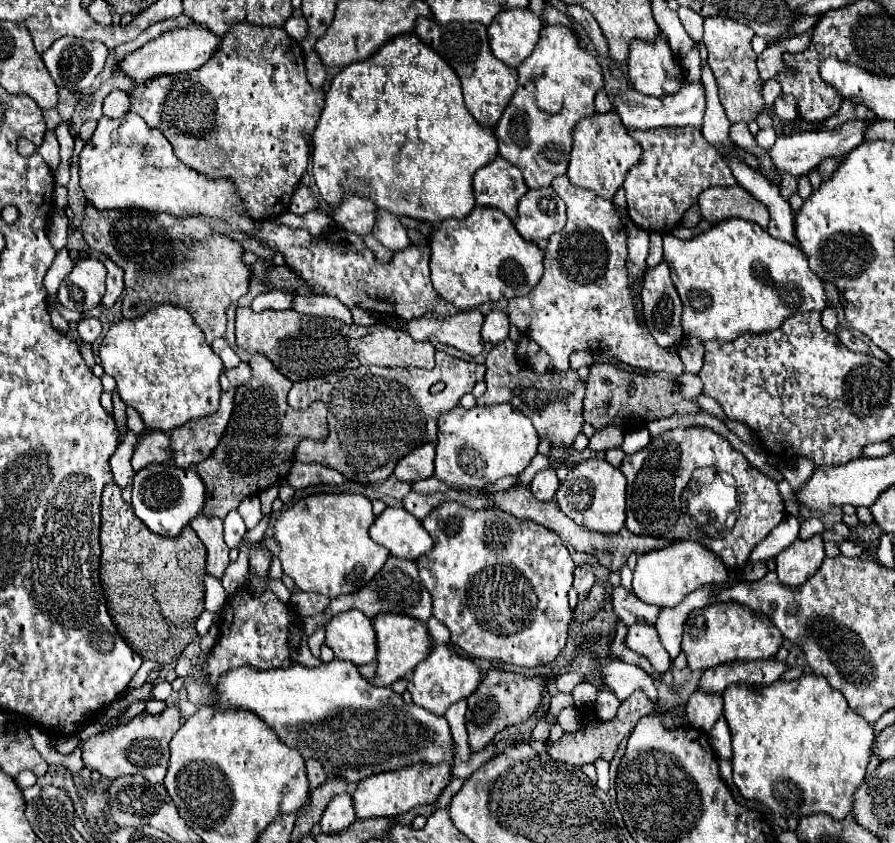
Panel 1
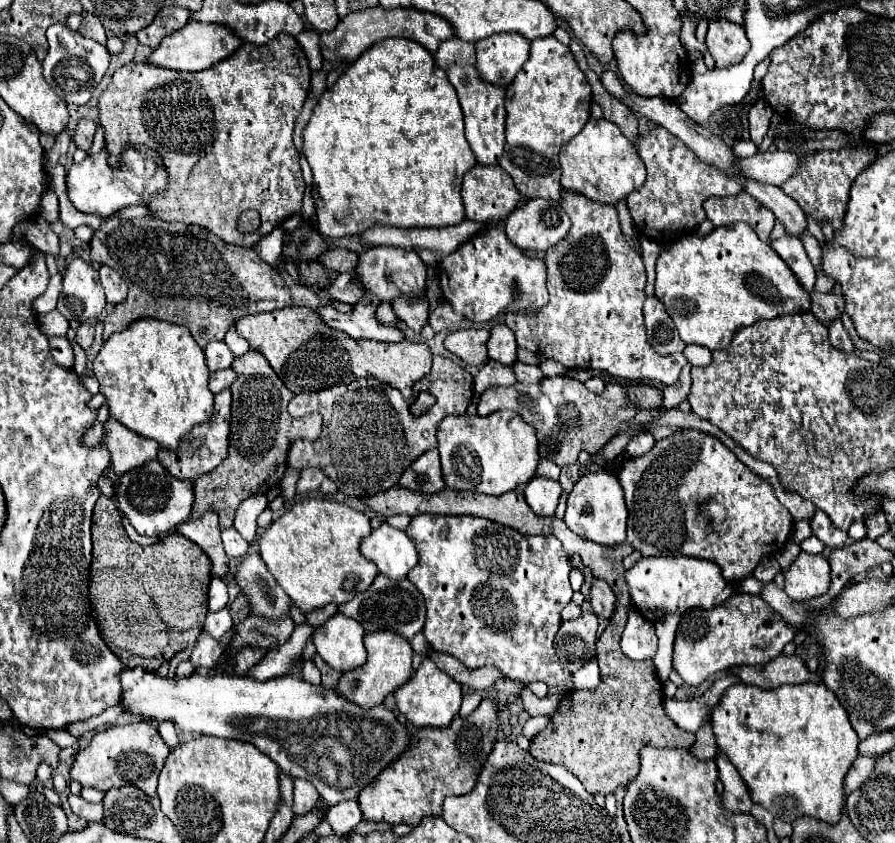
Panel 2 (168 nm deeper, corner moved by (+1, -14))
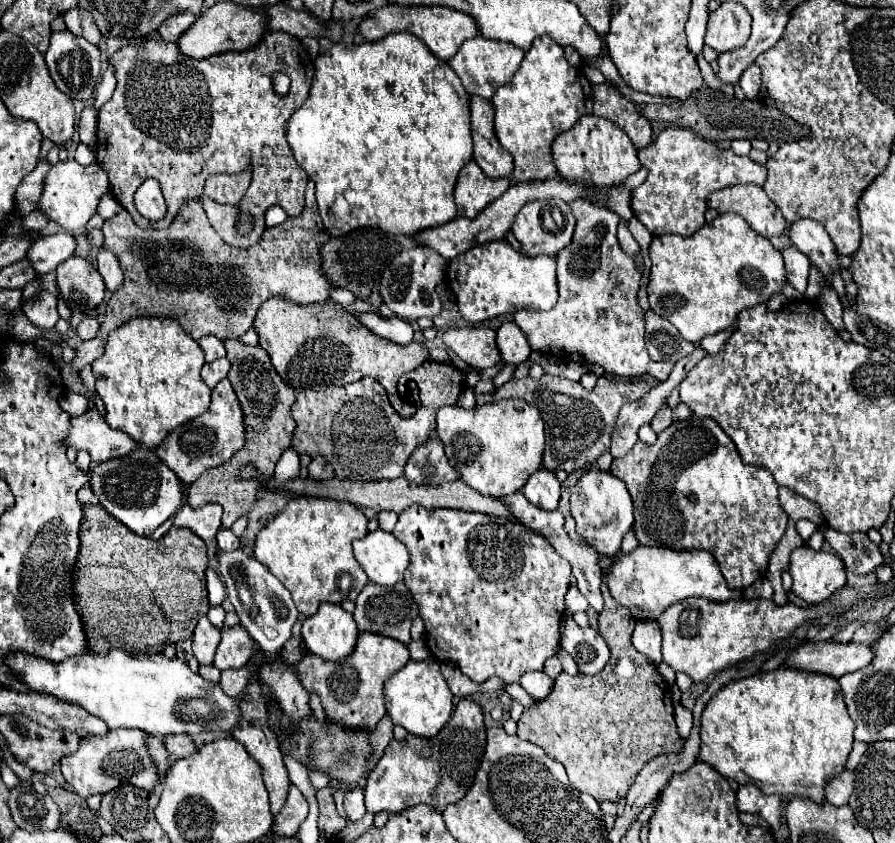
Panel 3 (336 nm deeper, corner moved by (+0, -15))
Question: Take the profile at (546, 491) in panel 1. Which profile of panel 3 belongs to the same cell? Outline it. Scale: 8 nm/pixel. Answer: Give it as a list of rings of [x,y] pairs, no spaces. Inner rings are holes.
[[[540,468],[530,476],[530,480],[524,484],[522,494],[534,504],[544,510],[556,510],[560,500],[560,482],[554,476],[554,472]]]

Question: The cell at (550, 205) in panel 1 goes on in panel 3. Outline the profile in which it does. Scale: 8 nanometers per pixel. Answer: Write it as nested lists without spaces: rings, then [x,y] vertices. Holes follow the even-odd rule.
[[[550,198],[550,200],[534,200],[528,202],[520,208],[520,212],[514,218],[512,224],[512,232],[516,236],[516,240],[522,244],[524,254],[528,256],[538,256],[538,254],[548,254],[548,256],[556,256],[562,248],[566,248],[572,242],[572,234],[574,234],[574,214],[570,210],[570,206],[564,200],[558,198]],[[546,216],[554,218],[554,226],[548,222]]]

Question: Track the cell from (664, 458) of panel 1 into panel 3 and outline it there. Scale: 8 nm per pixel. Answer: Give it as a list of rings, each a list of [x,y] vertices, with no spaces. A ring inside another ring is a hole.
[[[690,416],[686,420],[674,420],[666,430],[662,430],[658,434],[658,440],[656,444],[648,446],[644,442],[636,442],[634,448],[626,454],[626,456],[620,456],[620,458],[614,458],[612,462],[612,470],[610,470],[616,478],[624,480],[626,486],[628,486],[628,492],[632,496],[632,502],[634,502],[634,530],[636,530],[636,536],[638,536],[638,542],[644,544],[644,546],[668,546],[668,548],[674,548],[674,550],[690,550],[690,548],[702,548],[706,552],[710,552],[718,564],[720,564],[720,570],[726,578],[726,582],[730,584],[730,588],[748,588],[752,586],[768,568],[768,560],[770,560],[770,554],[774,552],[776,548],[776,542],[782,538],[782,534],[786,532],[786,526],[788,526],[788,514],[784,512],[784,508],[780,506],[778,502],[778,486],[774,482],[774,478],[770,476],[768,470],[764,468],[758,468],[758,466],[748,466],[742,462],[734,442],[730,440],[730,436],[726,436],[726,432],[712,420],[712,418],[700,418],[700,416]]]

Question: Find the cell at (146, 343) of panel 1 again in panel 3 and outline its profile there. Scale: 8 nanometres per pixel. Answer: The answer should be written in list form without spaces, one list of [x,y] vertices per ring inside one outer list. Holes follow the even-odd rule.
[[[132,318],[110,332],[106,340],[106,352],[92,362],[92,374],[96,378],[96,392],[106,406],[106,424],[114,430],[122,430],[136,442],[156,448],[176,426],[192,420],[208,410],[210,388],[200,378],[204,364],[204,352],[196,340],[182,332],[176,320],[164,318]]]

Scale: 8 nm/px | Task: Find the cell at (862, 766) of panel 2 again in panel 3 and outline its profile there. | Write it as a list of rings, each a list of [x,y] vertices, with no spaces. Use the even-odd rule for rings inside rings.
[[[844,770],[840,776],[836,776],[834,780],[830,780],[830,782],[824,786],[826,802],[832,804],[832,806],[848,804],[848,798],[850,798],[852,788],[854,788],[854,772]]]

